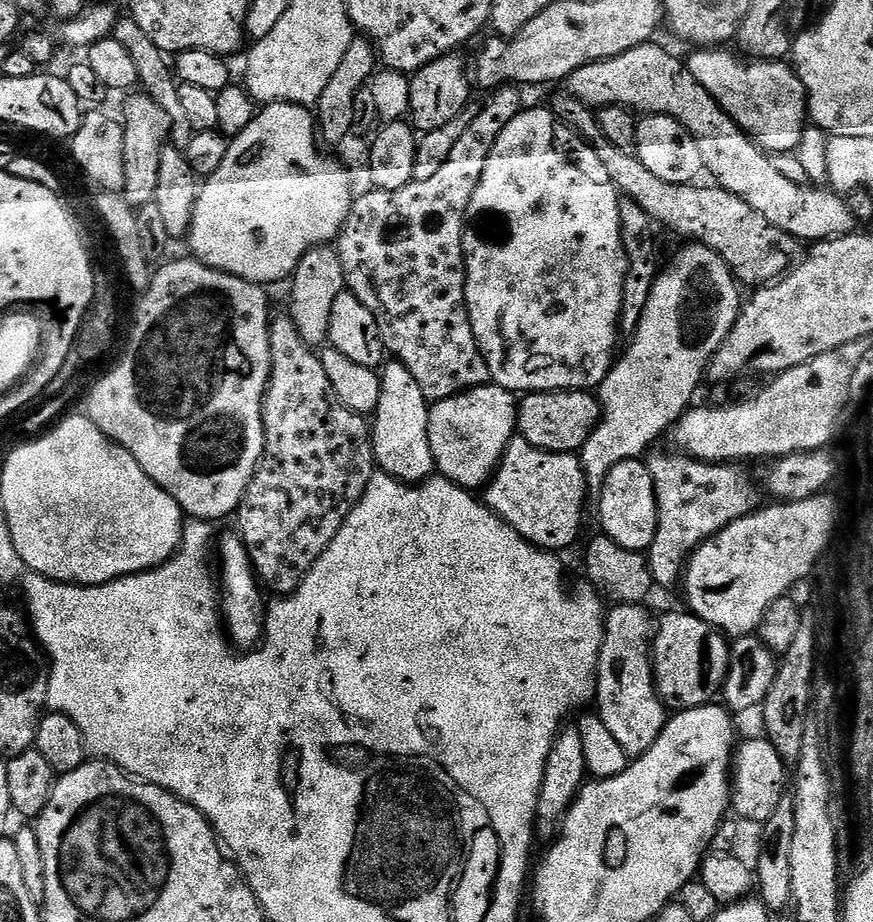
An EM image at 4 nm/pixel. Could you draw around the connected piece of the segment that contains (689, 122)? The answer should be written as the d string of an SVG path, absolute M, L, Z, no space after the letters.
M656 42L639 44L634 46L634 50L626 50L626 54L618 54L614 58L599 60L574 70L574 74L568 76L566 87L568 87L567 95L578 98L593 110L620 104L644 116L674 118L695 138L703 171L709 172L719 187L742 198L746 206L754 206L754 210L758 210L758 214L762 214L766 222L778 226L778 230L786 230L786 234L795 236L801 242L831 240L837 236L851 236L857 231L857 220L851 213L847 199L841 193L832 191L828 186L812 188L811 183L790 182L790 178L778 174L778 170L770 162L769 153L765 152L748 133L742 131L730 118L730 114L726 114L726 110L722 110L722 106L710 94L710 90L706 90L706 86L702 86L702 82L698 82L698 78L690 74L687 63L683 59L679 60L674 53L659 48Z

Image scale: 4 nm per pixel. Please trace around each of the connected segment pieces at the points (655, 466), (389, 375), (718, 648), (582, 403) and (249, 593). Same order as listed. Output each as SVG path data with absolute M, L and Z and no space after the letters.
M685 454L647 457L658 502L658 530L646 555L653 585L672 588L681 583L688 557L728 524L757 511L756 484L735 463L708 463Z
M390 360L383 365L380 385L382 386L382 397L379 398L379 404L376 407L370 430L373 459L381 471L399 480L400 483L409 486L424 483L436 470L435 460L428 440L428 402L421 394L421 387L414 380L414 376L410 374L410 370L407 370L406 366L400 361Z
M687 611L668 612L661 618L657 628L655 625L654 635L650 640L650 659L660 703L673 713L684 712L688 708L703 708L721 695L730 662L730 644L716 629Z
M591 391L583 392L529 392L516 409L518 435L530 446L543 452L579 453L600 424L599 399Z
M235 531L226 533L218 540L218 588L222 593L222 623L229 641L240 650L257 647L264 634L266 600L260 597L262 588L250 554Z

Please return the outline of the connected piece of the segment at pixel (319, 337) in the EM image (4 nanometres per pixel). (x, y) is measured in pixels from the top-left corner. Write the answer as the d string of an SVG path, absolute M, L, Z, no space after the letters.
M332 246L311 248L300 260L300 265L290 277L292 284L292 301L286 308L294 326L298 326L298 334L302 334L302 342L316 350L328 344L330 334L330 314L334 310L334 298L346 290L344 271L339 251Z

